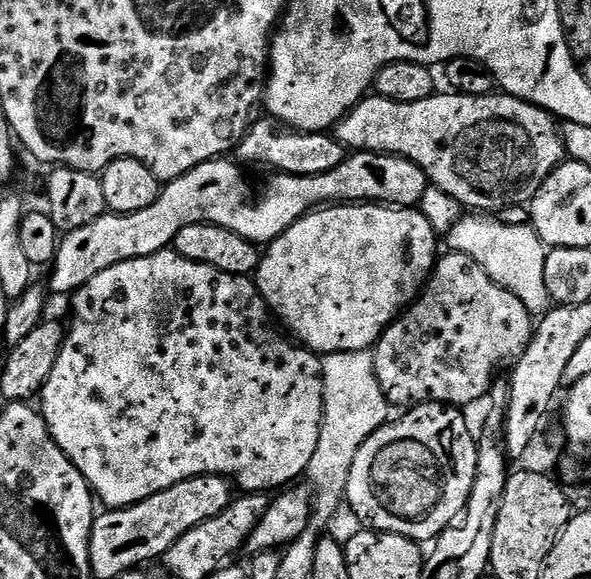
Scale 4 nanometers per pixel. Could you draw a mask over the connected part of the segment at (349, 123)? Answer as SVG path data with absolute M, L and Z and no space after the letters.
M437 92L426 100L413 102L366 96L341 122L336 123L334 137L352 152L396 154L418 164L435 189L437 186L454 201L469 206L472 209L469 211L499 212L508 206L528 206L544 181L566 158L562 130L557 119L542 107L503 92L486 96L447 93Z

